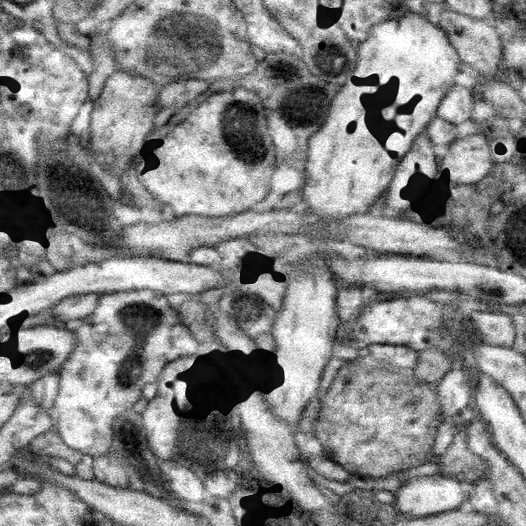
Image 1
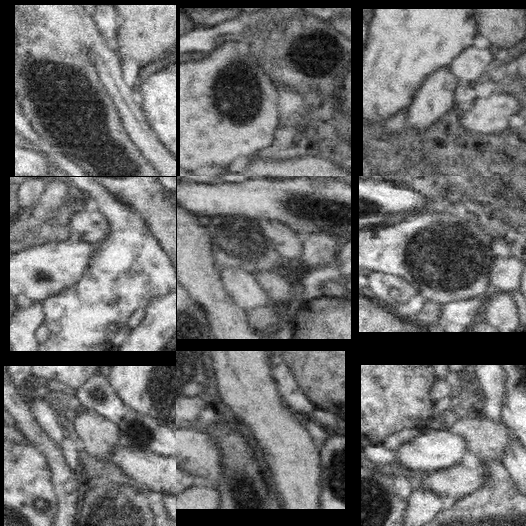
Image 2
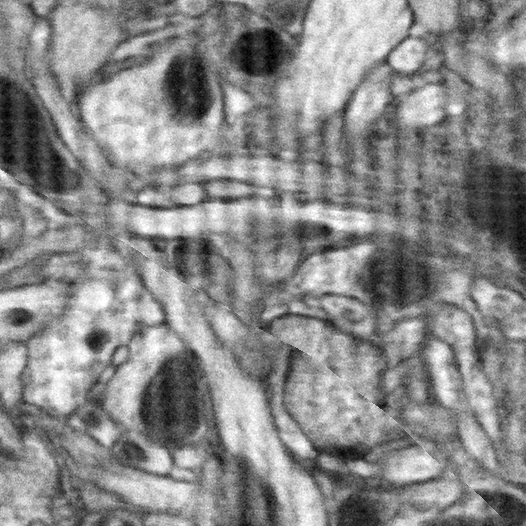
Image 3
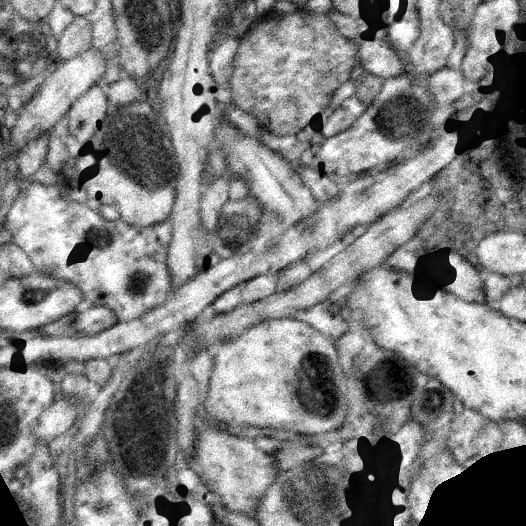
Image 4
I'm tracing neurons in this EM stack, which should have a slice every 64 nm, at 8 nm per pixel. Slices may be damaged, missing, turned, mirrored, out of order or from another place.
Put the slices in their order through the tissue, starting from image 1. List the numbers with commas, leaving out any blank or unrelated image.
1, 4, 3, 2

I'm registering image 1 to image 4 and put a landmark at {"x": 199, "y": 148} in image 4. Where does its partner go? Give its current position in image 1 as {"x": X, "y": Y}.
{"x": 259, "y": 402}

